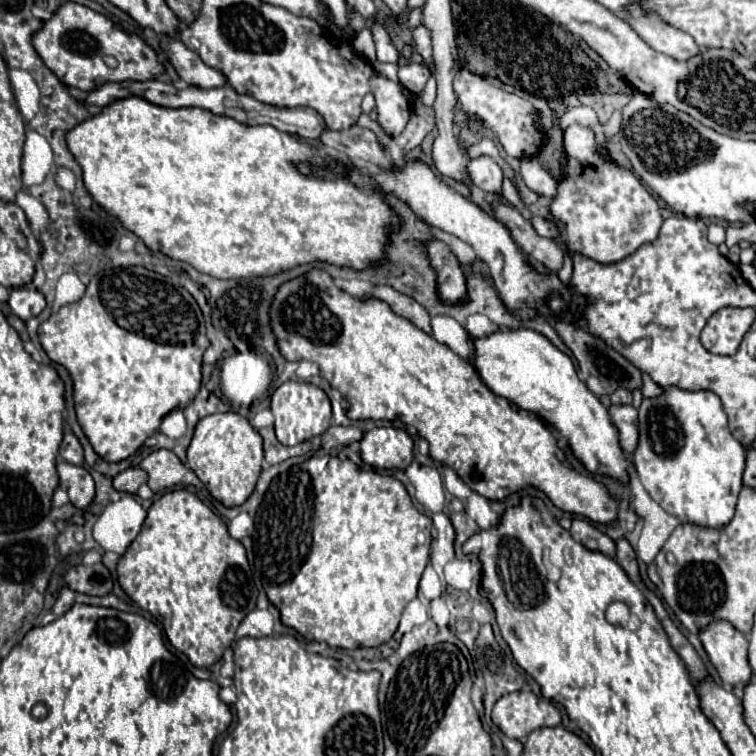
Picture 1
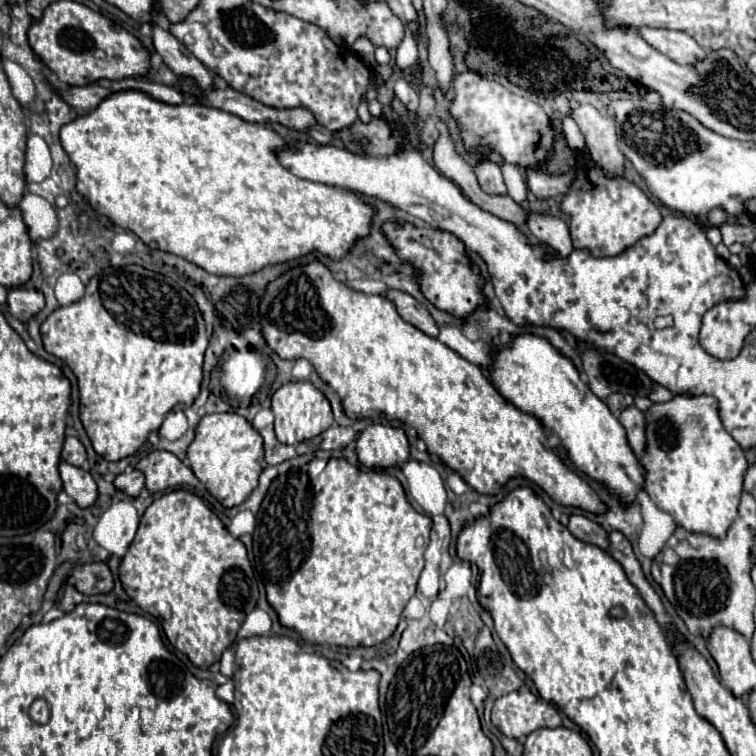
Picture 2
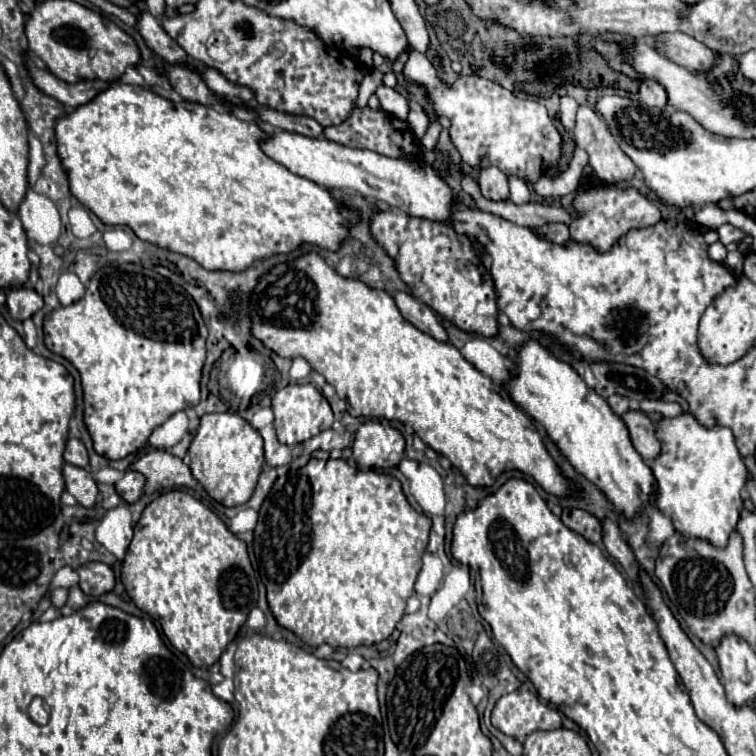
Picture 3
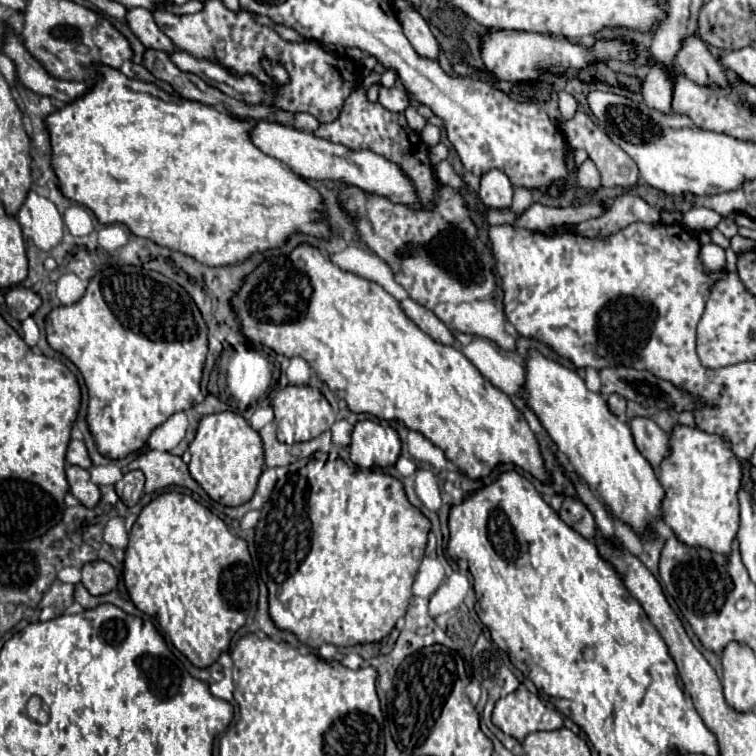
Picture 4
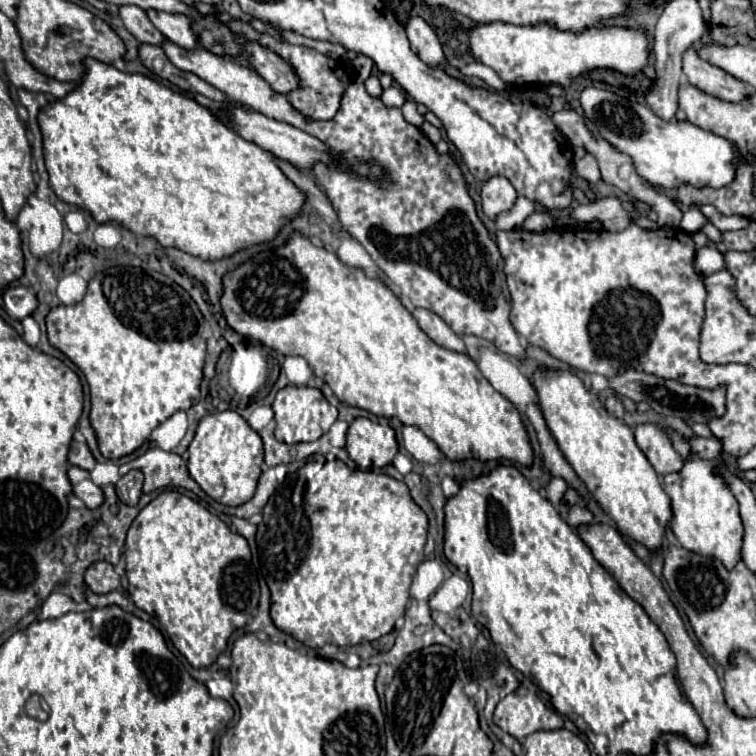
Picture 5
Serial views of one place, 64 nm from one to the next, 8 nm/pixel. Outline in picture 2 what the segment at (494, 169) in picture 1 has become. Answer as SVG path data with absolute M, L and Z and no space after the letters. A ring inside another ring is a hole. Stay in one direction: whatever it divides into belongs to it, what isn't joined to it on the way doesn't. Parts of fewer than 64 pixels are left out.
M480 160L474 166L474 174L478 178L480 188L486 194L506 194L506 186L504 186L502 172L500 172L500 166L498 164L494 164L490 160Z

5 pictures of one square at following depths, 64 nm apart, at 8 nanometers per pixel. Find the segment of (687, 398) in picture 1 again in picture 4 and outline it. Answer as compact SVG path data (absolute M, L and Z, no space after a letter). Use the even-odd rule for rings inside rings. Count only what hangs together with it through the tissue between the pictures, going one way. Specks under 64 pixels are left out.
M676 424L668 436L670 454L658 466L664 488L662 516L674 534L688 546L728 554L738 532L738 490L742 486L742 464L732 452L730 440L692 426Z

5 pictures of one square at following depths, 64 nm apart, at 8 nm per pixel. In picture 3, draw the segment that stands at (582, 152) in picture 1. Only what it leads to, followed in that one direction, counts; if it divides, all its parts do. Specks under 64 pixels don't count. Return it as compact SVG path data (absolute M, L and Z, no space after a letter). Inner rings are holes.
M564 96L560 100L560 120L562 120L562 126L568 130L568 132L574 132L574 118L576 118L576 110L578 110L578 104L570 98L570 96ZM588 180L586 190L576 194L572 206L576 212L574 220L570 222L572 240L590 244L598 252L612 250L620 242L620 238L630 230L650 228L662 220L660 210L646 196L642 196L636 188L618 188L614 184L602 186L596 180Z

